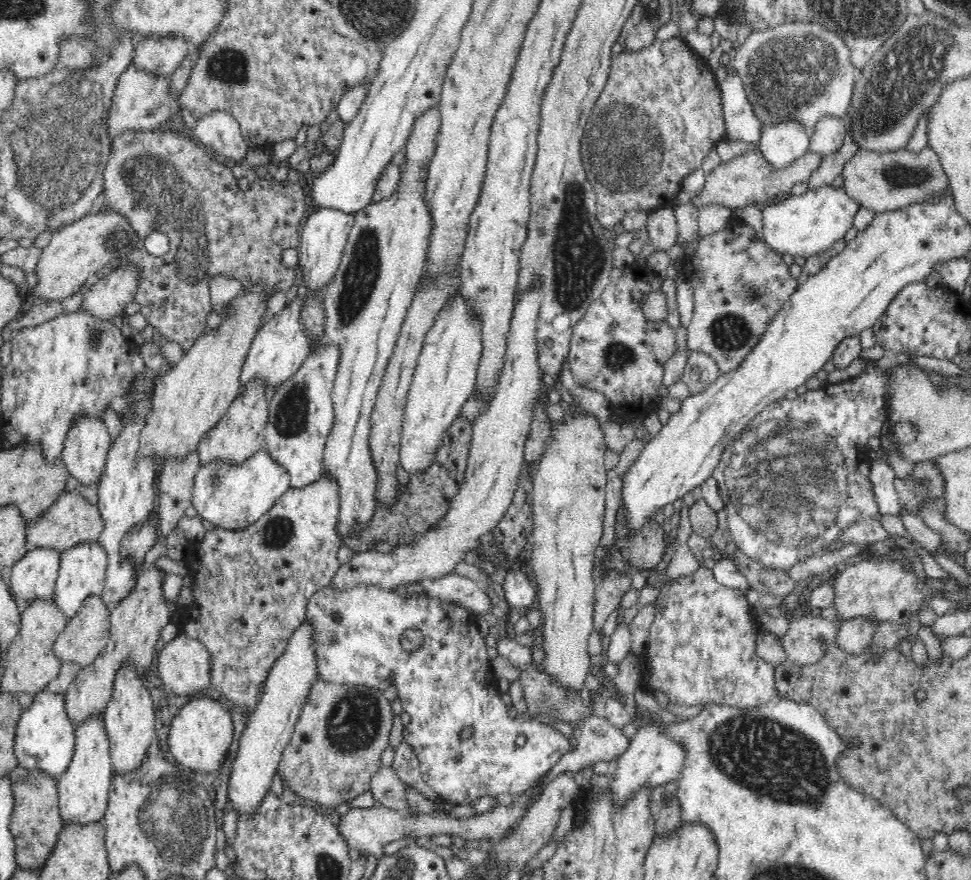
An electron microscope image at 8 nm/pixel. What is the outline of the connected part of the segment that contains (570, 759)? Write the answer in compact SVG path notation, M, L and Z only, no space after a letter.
M603 715L588 717L580 727L576 738L576 746L557 760L551 774L544 780L544 787L562 771L575 773L587 766L594 766L601 760L609 761L620 756L630 740L621 729L612 726Z

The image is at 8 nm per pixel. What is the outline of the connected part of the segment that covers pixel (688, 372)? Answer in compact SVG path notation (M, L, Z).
M689 351L688 362L680 379L688 385L691 395L696 395L706 390L720 374L712 356L704 352Z

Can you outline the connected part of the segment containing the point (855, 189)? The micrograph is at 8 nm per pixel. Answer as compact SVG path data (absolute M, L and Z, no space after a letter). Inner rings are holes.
M930 145L917 153L912 153L907 148L885 153L859 149L845 162L842 174L842 186L848 196L875 213L900 210L912 204L939 203L944 195L950 194L948 175Z

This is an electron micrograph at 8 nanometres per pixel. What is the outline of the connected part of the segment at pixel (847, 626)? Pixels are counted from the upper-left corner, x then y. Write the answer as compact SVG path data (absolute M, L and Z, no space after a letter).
M854 617L840 624L836 634L835 644L847 649L849 653L860 653L871 642L876 632L874 619L866 617Z

